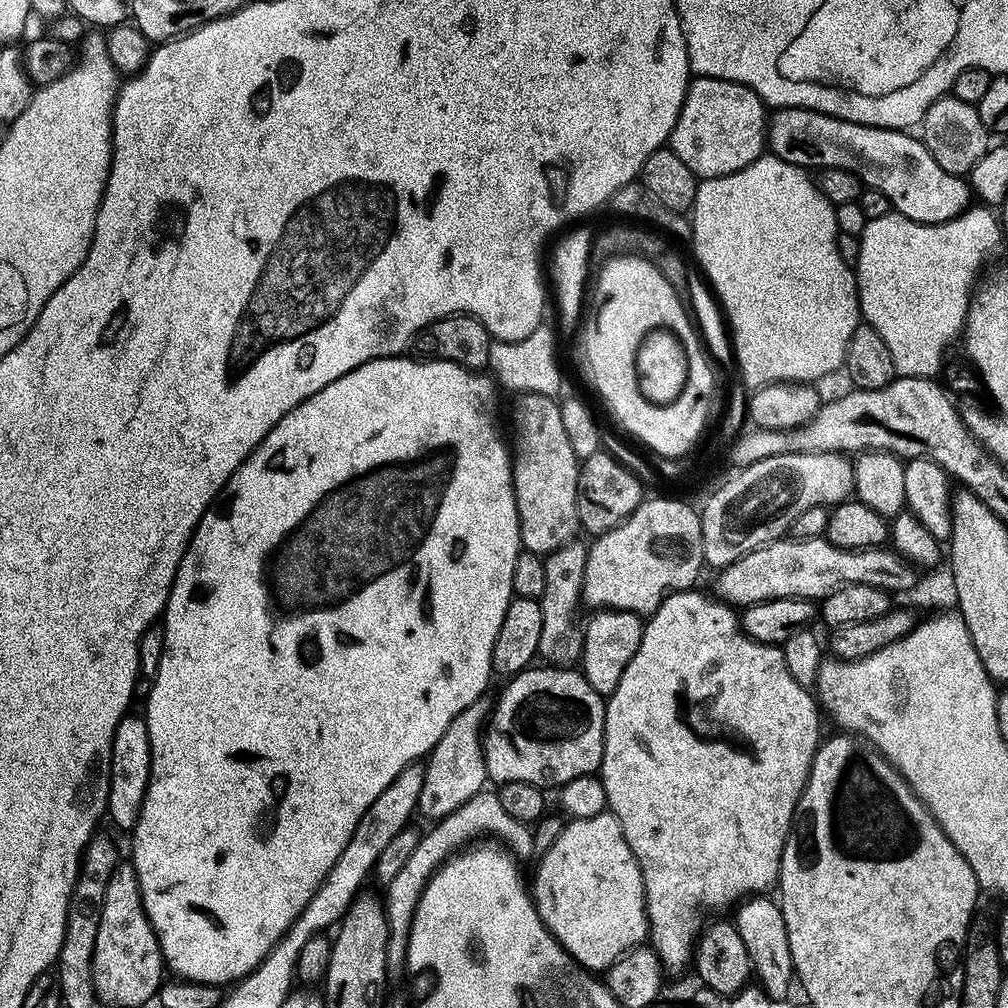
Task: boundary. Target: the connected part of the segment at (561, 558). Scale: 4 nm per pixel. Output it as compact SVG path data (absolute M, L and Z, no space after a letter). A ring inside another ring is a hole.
M580 542L563 544L557 552L543 557L545 568L544 595L539 598L542 610L541 640L539 659L552 666L572 666L584 654L584 628L576 611L582 608L584 571L586 570L587 547ZM544 659L544 660L542 660ZM576 660L576 661L575 661Z

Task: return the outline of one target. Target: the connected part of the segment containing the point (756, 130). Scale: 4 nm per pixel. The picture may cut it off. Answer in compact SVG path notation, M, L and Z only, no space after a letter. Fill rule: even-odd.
M702 76L693 79L688 86L688 93L684 95L684 105L680 111L678 122L674 126L672 135L668 137L667 147L670 149L672 155L680 159L681 164L689 173L693 172L696 178L700 180L713 180L719 176L731 176L734 172L743 172L759 158L763 152L766 152L766 112L764 116L764 108L766 109L765 101L762 99L759 92L748 87L747 84L734 84L731 80L715 80L709 76Z

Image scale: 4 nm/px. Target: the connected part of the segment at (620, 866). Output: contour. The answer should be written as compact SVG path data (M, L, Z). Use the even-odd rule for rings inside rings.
M611 811L569 819L562 834L558 834L558 842L554 842L552 851L541 860L544 861L536 872L536 892L534 888L536 910L552 935L564 945L568 955L581 968L592 974L603 973L621 956L649 939L644 876L640 873L640 863L626 842L620 819Z

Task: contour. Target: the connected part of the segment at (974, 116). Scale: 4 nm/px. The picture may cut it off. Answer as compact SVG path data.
M945 94L935 100L926 110L923 128L924 145L930 150L934 162L938 162L938 166L942 166L942 170L951 176L967 177L990 151L990 133L982 122L979 107L970 102L962 102L962 98L957 96Z

